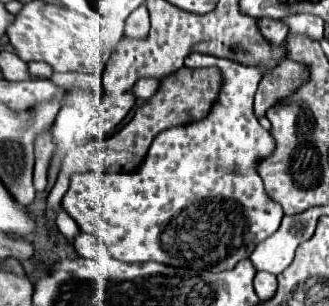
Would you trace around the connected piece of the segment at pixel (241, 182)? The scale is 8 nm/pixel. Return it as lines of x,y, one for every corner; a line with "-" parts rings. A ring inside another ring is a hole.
189,54
185,60
188,68
213,67
223,72
223,88
217,104
209,116
189,126
177,126
161,132
141,166
131,174
73,174
67,194
63,196
63,208
77,222
79,230
95,234
105,246
105,254
92,260
109,260
135,263
155,260
169,266
199,268
211,272
223,272
235,268
239,260
251,256
255,246
271,236
283,218
283,208
273,202
257,172
259,162
275,150
273,136
259,124
253,114
253,96
259,80
263,78
261,66
243,66
227,58
215,58
209,54
-
243,160
243,174
235,168

